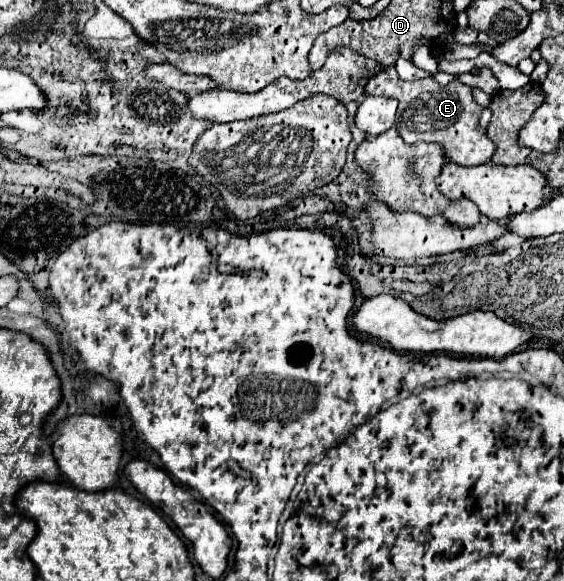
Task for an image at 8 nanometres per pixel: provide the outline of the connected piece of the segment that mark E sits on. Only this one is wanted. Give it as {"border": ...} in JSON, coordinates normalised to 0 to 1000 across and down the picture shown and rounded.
{"border":[[[681,117],[660,131],[645,151],[652,165],[684,165],[706,172],[706,203],[702,224],[720,248],[738,244],[770,244],[787,255],[787,265],[798,279],[819,286],[844,286],[869,275],[876,265],[876,248],[858,224],[848,220],[848,203],[855,186],[840,176],[833,148],[805,134],[798,145],[780,148],[770,134],[716,141],[706,134],[699,117]]]}

